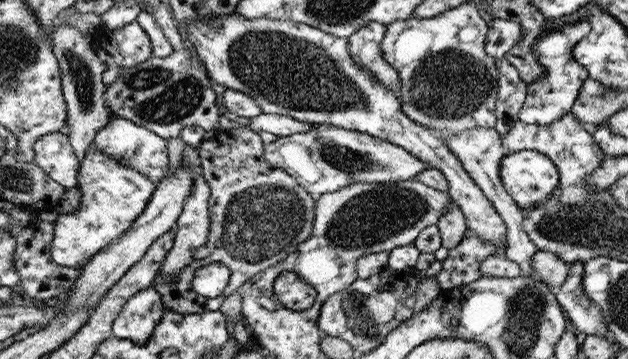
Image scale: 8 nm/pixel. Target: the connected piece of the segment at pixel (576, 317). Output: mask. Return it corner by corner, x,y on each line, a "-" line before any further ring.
583,261
570,264
568,279
557,290
558,301
569,311
569,319
577,330
585,335
610,337
602,320
603,312
585,293
584,268

